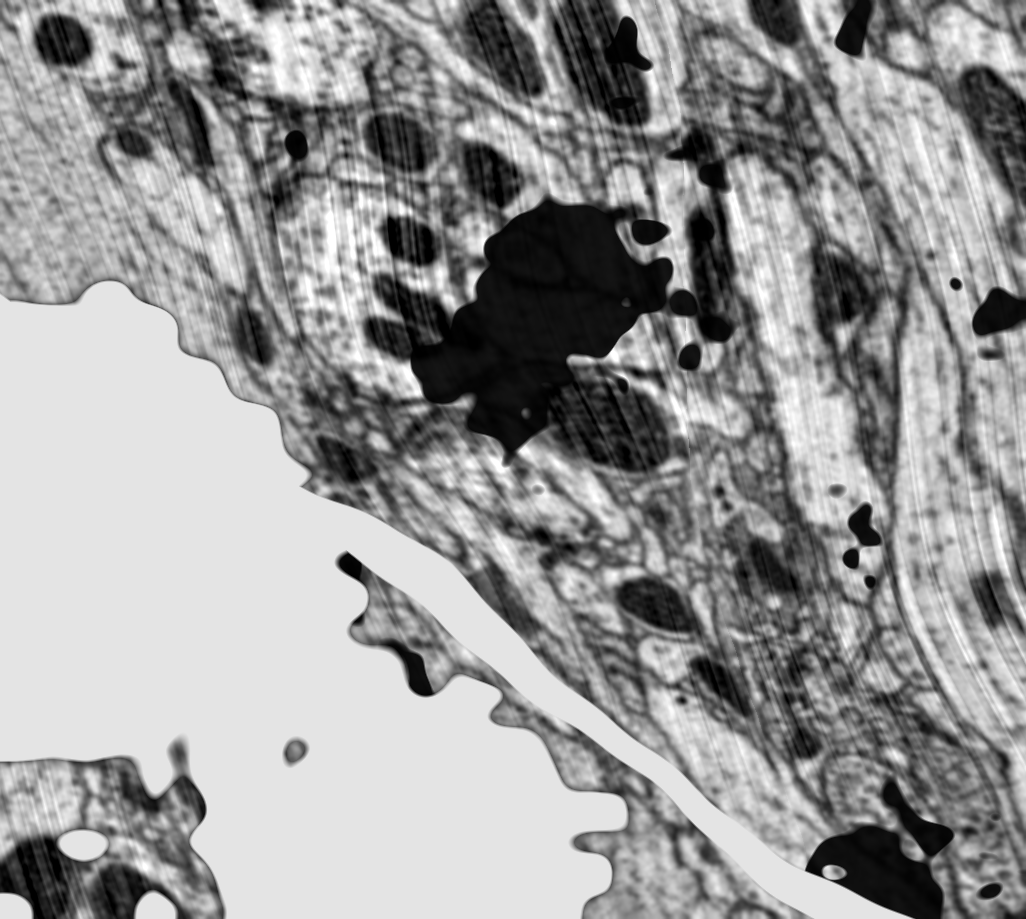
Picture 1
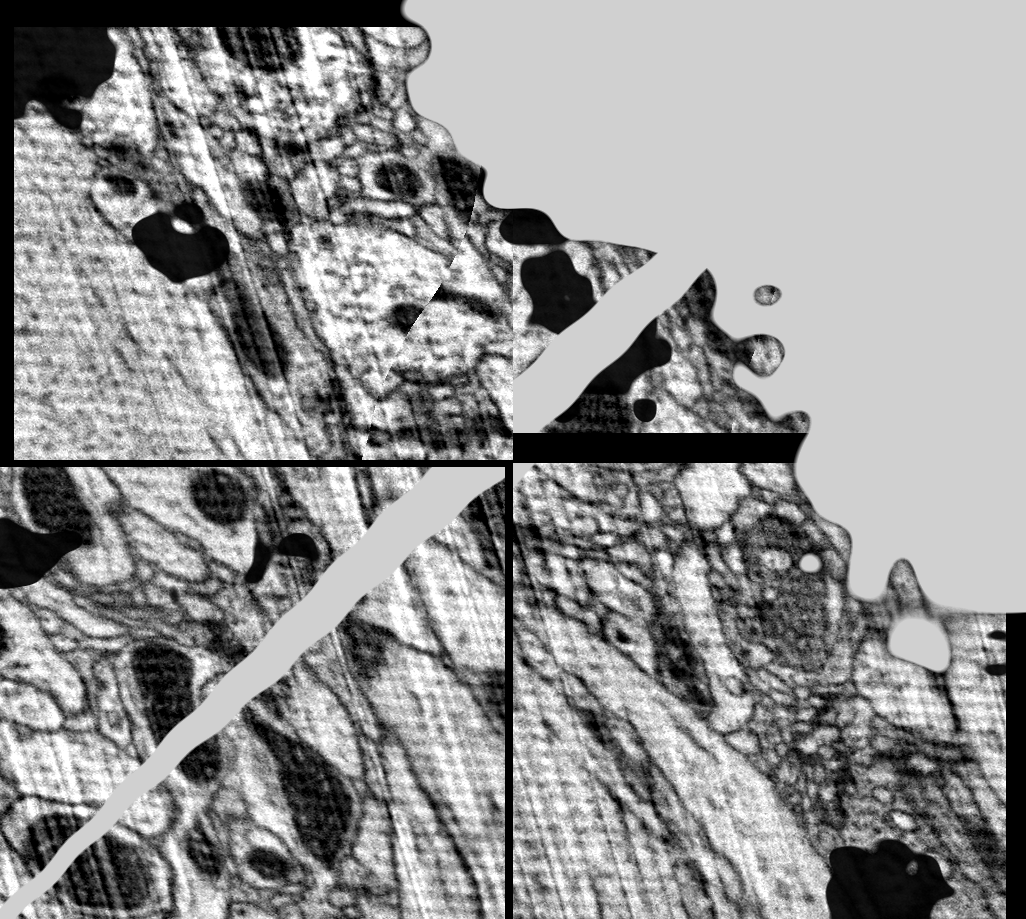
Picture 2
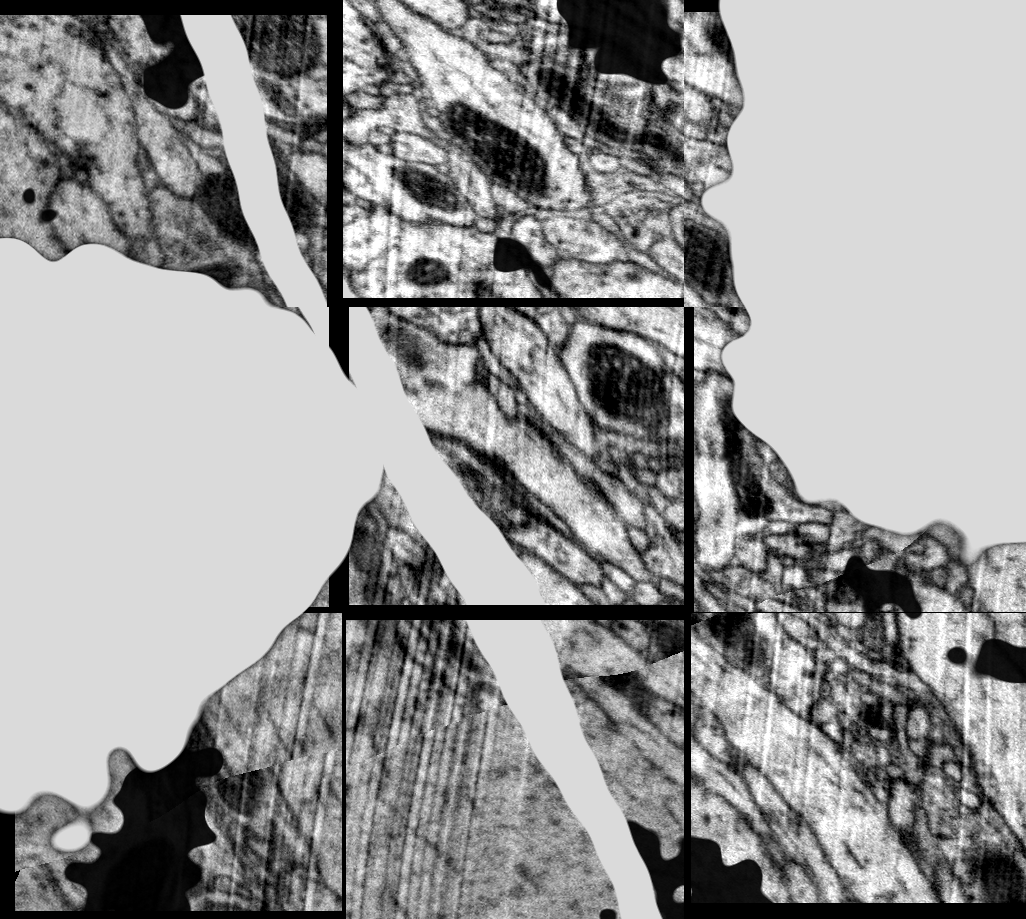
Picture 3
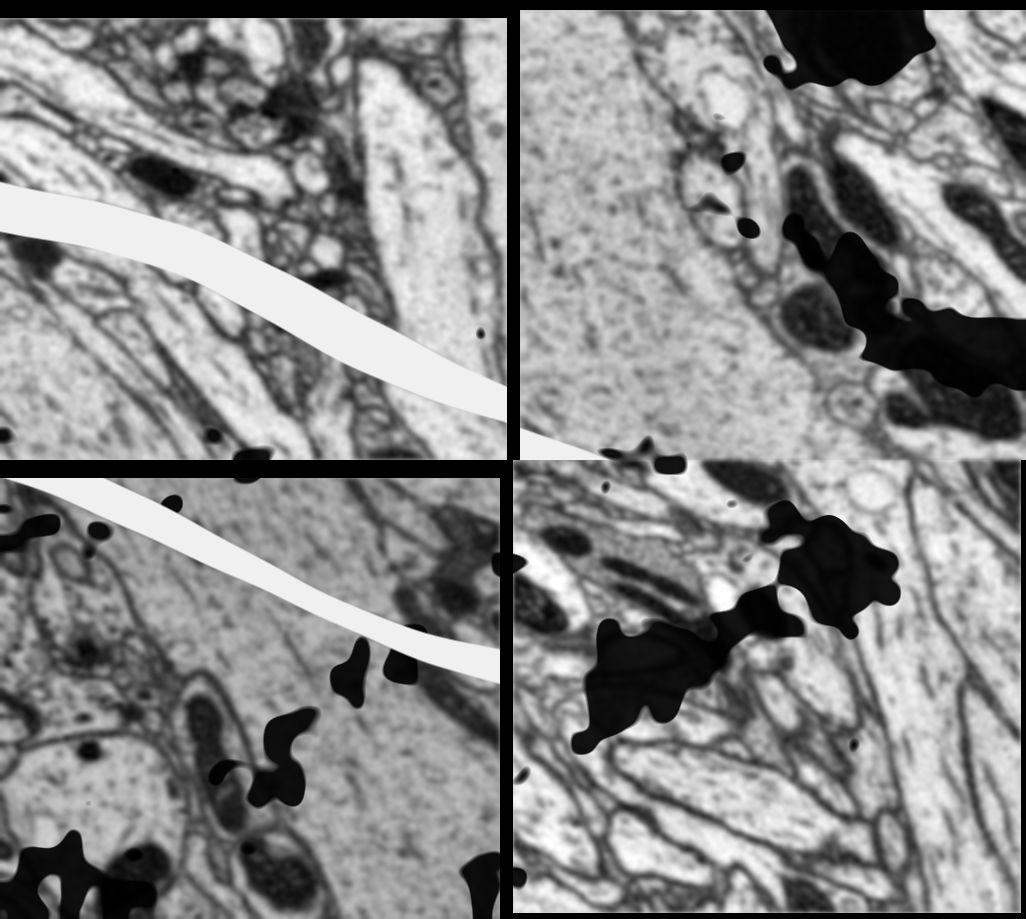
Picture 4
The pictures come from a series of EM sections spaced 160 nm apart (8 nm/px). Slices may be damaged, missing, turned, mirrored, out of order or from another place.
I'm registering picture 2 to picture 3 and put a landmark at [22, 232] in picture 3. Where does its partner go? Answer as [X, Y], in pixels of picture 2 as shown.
[76, 220]

